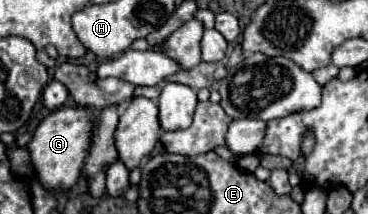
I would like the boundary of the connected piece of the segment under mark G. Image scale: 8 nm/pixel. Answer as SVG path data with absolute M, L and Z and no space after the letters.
M58 108L50 112L34 130L32 140L26 144L26 150L30 154L30 164L38 176L38 182L44 190L56 192L56 190L70 190L84 166L84 154L88 154L88 138L92 132L92 118L96 110L86 110L86 108Z

